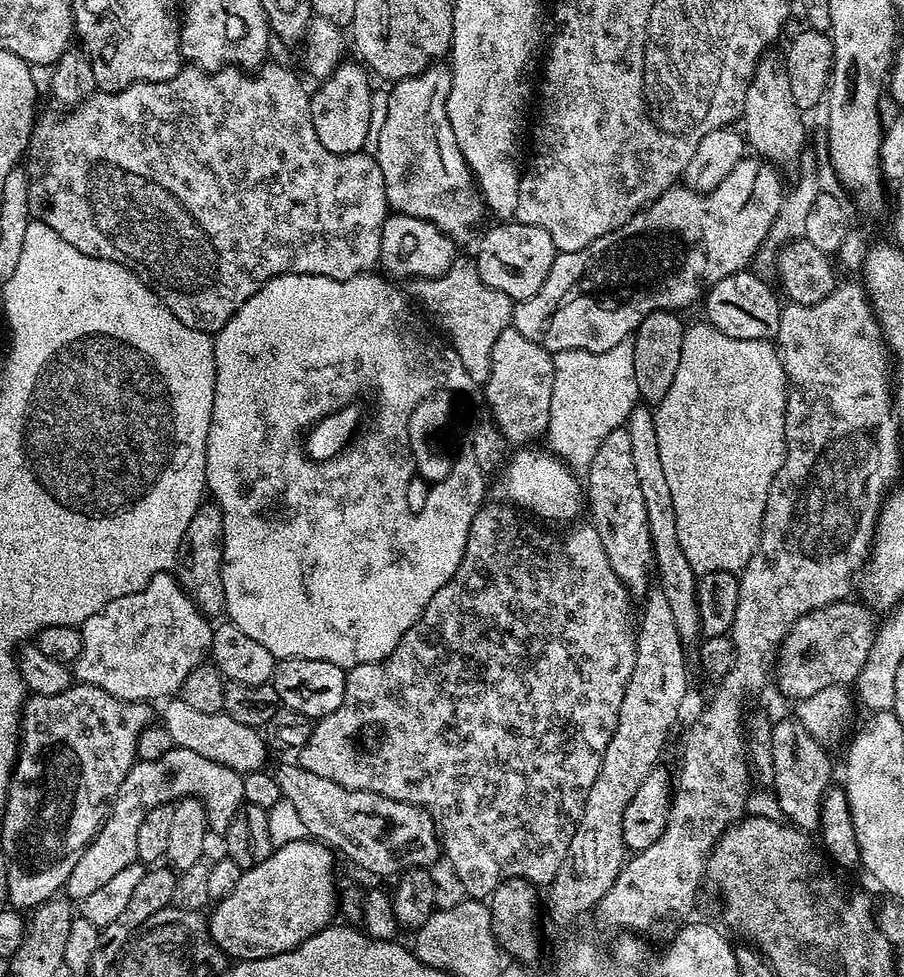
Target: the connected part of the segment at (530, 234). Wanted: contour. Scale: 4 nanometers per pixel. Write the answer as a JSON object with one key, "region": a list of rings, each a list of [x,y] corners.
{"region":[[[500,222],[495,226],[497,228],[490,229],[481,238],[474,253],[476,269],[482,282],[494,290],[502,290],[502,294],[514,302],[538,294],[538,286],[546,282],[546,274],[550,274],[550,266],[557,253],[550,234],[538,226],[519,222]]]}

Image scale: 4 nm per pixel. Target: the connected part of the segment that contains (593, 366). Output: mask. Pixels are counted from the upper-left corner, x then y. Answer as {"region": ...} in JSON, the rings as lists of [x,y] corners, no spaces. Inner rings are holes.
{"region":[[[625,338],[610,350],[562,350],[552,357],[554,394],[550,394],[550,422],[547,447],[573,470],[586,470],[594,462],[602,438],[610,430],[623,428],[632,409],[638,405],[640,391],[634,378],[634,342]]]}

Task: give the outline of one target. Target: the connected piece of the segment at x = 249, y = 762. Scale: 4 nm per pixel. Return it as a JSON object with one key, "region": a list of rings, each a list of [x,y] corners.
{"region":[[[179,698],[169,699],[164,706],[162,723],[166,730],[170,730],[170,738],[177,749],[184,748],[185,753],[202,754],[202,758],[210,758],[210,762],[218,762],[222,766],[230,766],[230,770],[241,774],[261,771],[267,765],[264,763],[268,760],[270,748],[257,729],[242,726],[242,722],[234,722],[234,718],[223,712],[202,714],[202,710],[193,710]]]}

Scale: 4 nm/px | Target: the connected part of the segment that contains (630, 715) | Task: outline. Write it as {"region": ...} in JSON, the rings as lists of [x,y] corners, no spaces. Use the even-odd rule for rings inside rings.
{"region":[[[654,584],[646,592],[642,618],[638,620],[636,628],[636,648],[634,670],[631,671],[630,680],[627,682],[626,694],[623,695],[621,709],[618,714],[618,723],[610,743],[603,754],[602,766],[599,767],[598,776],[590,791],[586,794],[586,802],[583,803],[582,818],[575,828],[574,837],[570,840],[570,847],[562,858],[558,868],[558,874],[549,885],[548,910],[551,918],[556,922],[568,922],[580,914],[595,909],[602,897],[610,890],[627,859],[628,851],[625,840],[622,838],[622,819],[626,807],[634,798],[635,791],[642,786],[643,779],[650,774],[659,760],[670,730],[678,716],[682,702],[688,688],[688,670],[686,668],[686,656],[684,654],[684,641],[679,636],[676,628],[676,620],[666,599],[662,586]]]}

